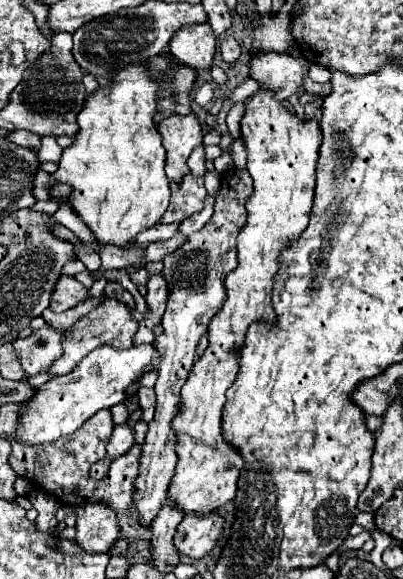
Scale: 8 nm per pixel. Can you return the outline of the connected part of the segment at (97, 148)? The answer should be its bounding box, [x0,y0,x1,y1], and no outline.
[46,64,170,246]

